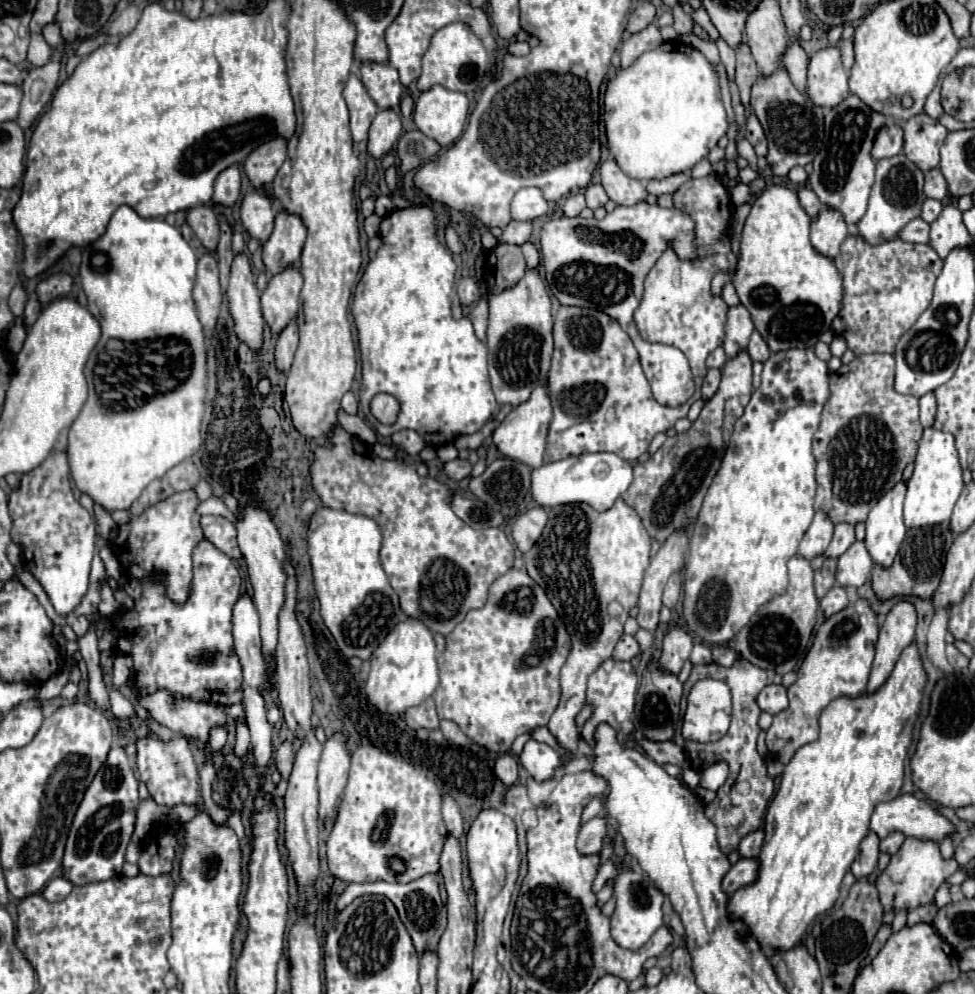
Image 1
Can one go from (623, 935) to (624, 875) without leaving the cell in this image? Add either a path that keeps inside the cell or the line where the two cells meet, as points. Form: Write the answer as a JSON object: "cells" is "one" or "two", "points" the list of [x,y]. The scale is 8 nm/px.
{"cells":"one","points":[[618,931],[621,925]]}

